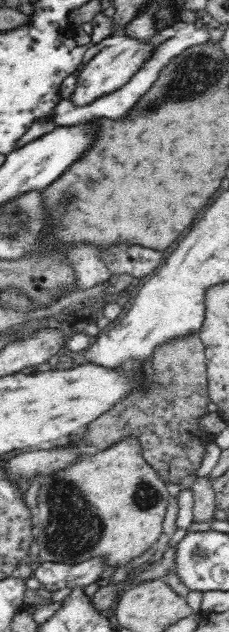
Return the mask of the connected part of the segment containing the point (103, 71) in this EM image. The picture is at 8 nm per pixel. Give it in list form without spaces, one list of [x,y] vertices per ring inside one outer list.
[[[110,35],[107,39],[111,39],[113,44],[103,48],[87,64],[84,64],[84,67],[81,67],[77,73],[76,86],[70,99],[75,106],[85,106],[85,104],[91,104],[91,102],[93,102],[93,100],[97,100],[97,98],[101,98],[101,96],[105,94],[111,94],[115,92],[115,90],[119,90],[121,86],[127,84],[127,82],[131,80],[131,77],[143,66],[145,61],[149,60],[149,58],[153,56],[155,51],[155,47],[153,47],[151,43],[131,39],[126,35]]]

